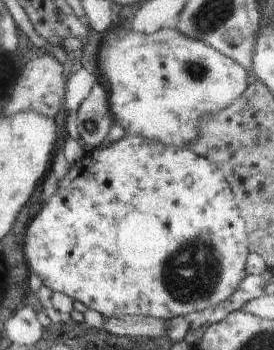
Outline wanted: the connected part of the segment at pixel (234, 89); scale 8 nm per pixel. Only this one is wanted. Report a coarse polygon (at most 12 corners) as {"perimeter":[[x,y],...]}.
{"perimeter":[[176,28],[92,51],[125,135],[188,148],[248,72]]}

